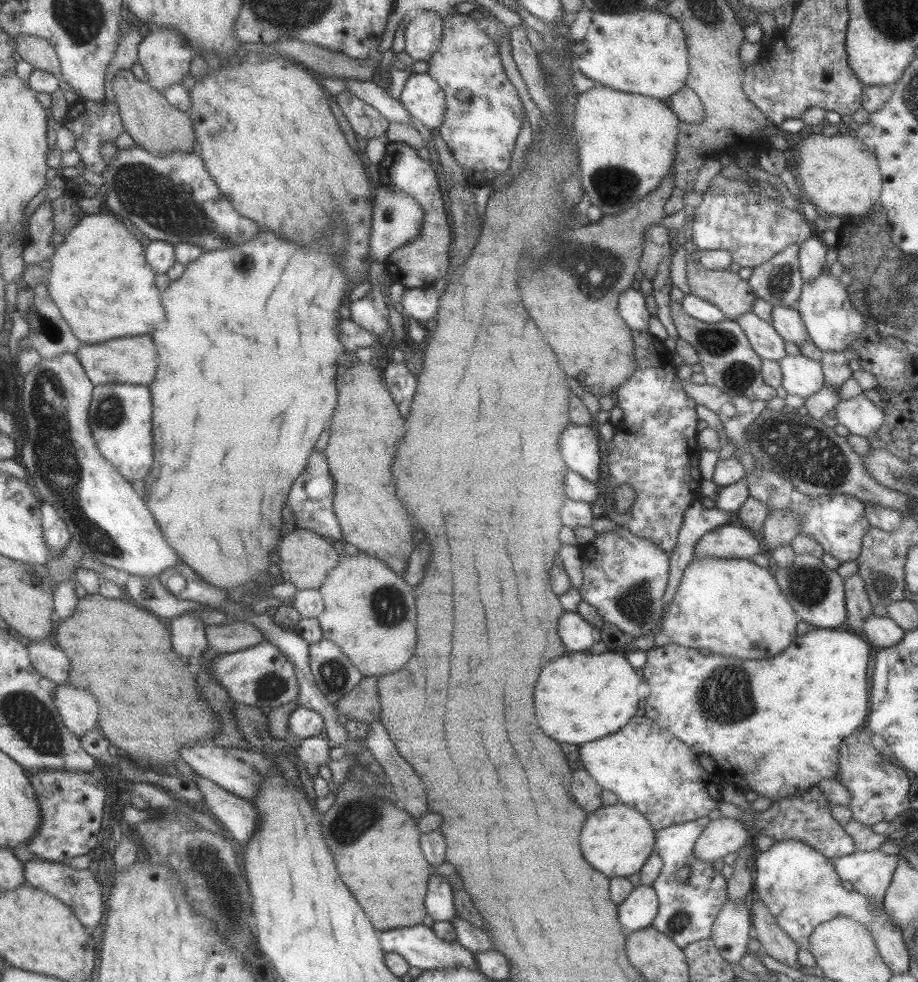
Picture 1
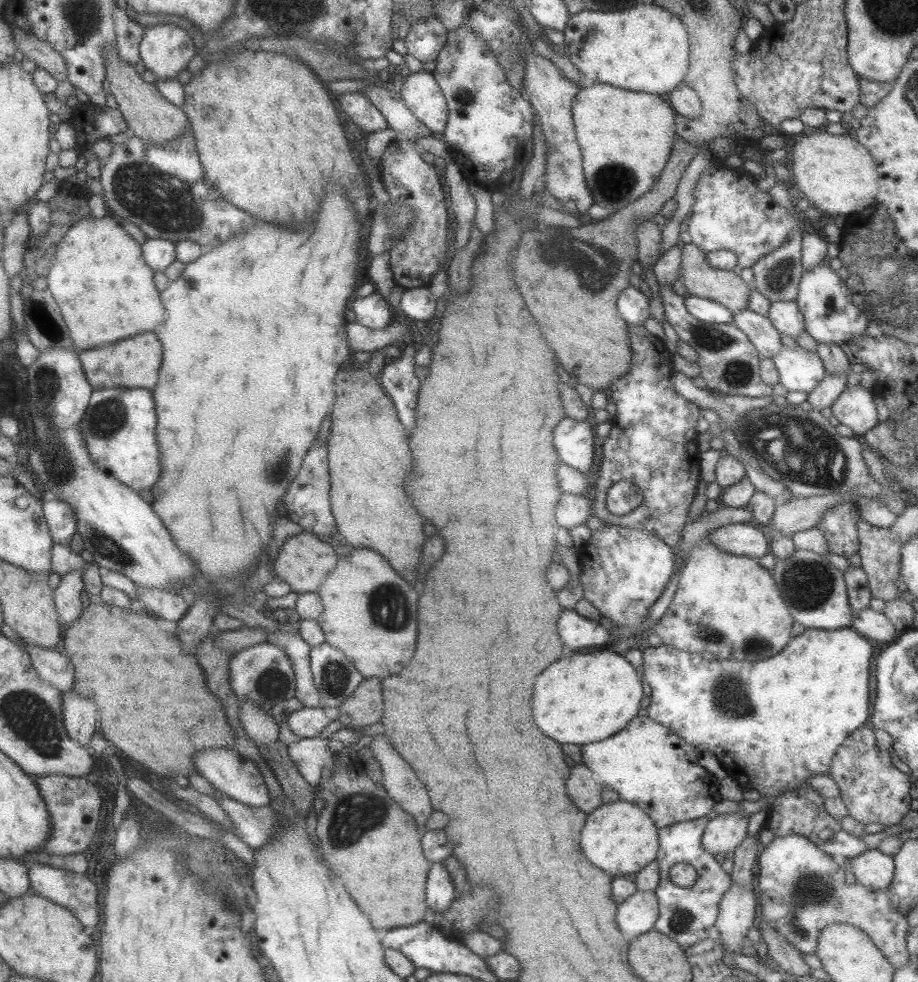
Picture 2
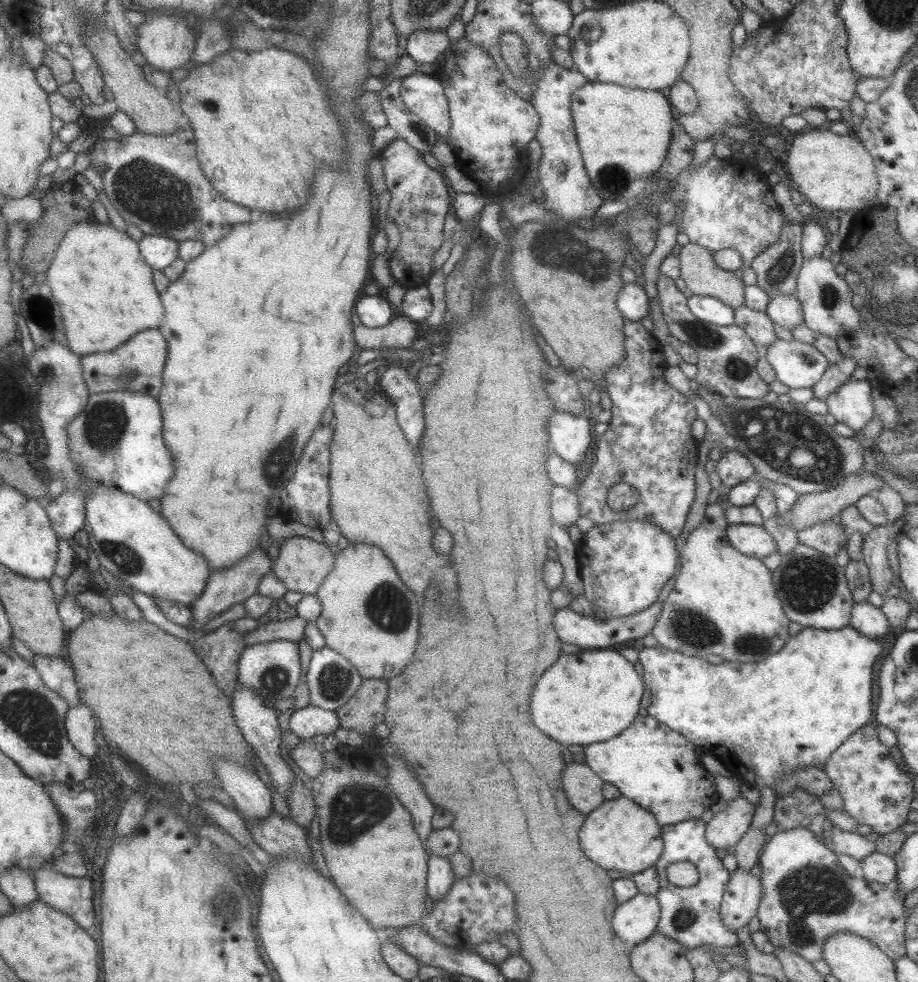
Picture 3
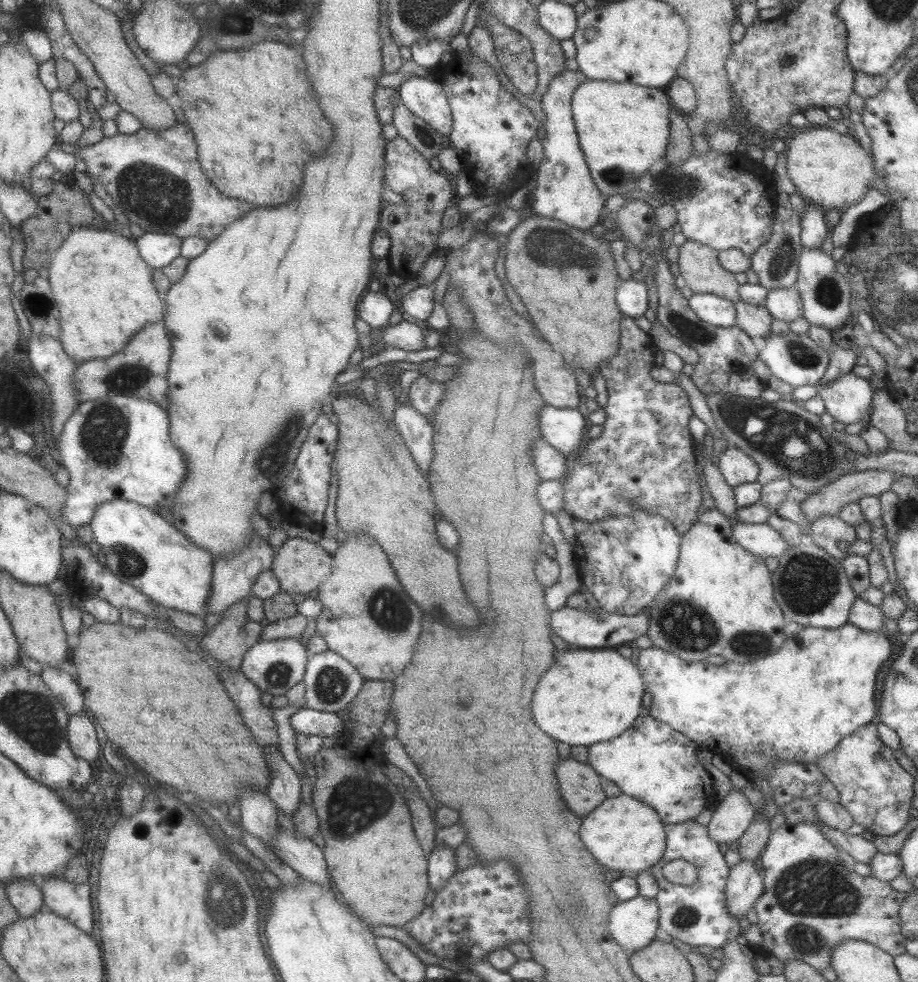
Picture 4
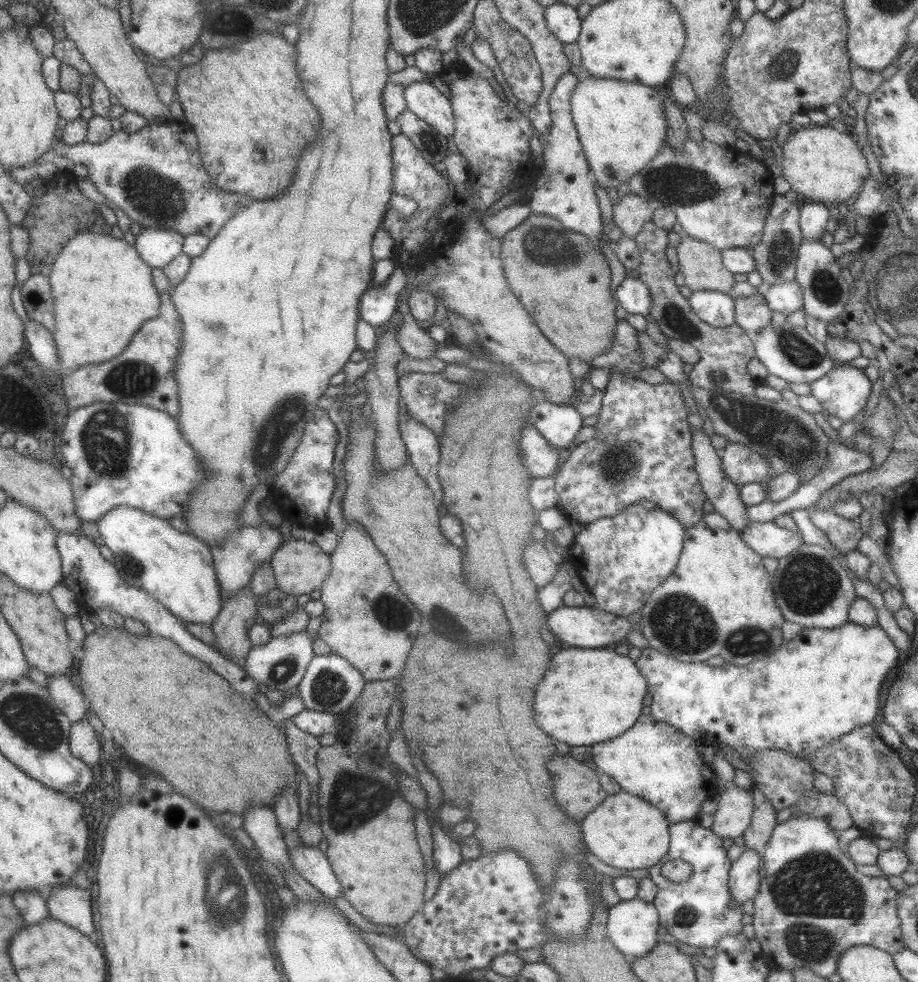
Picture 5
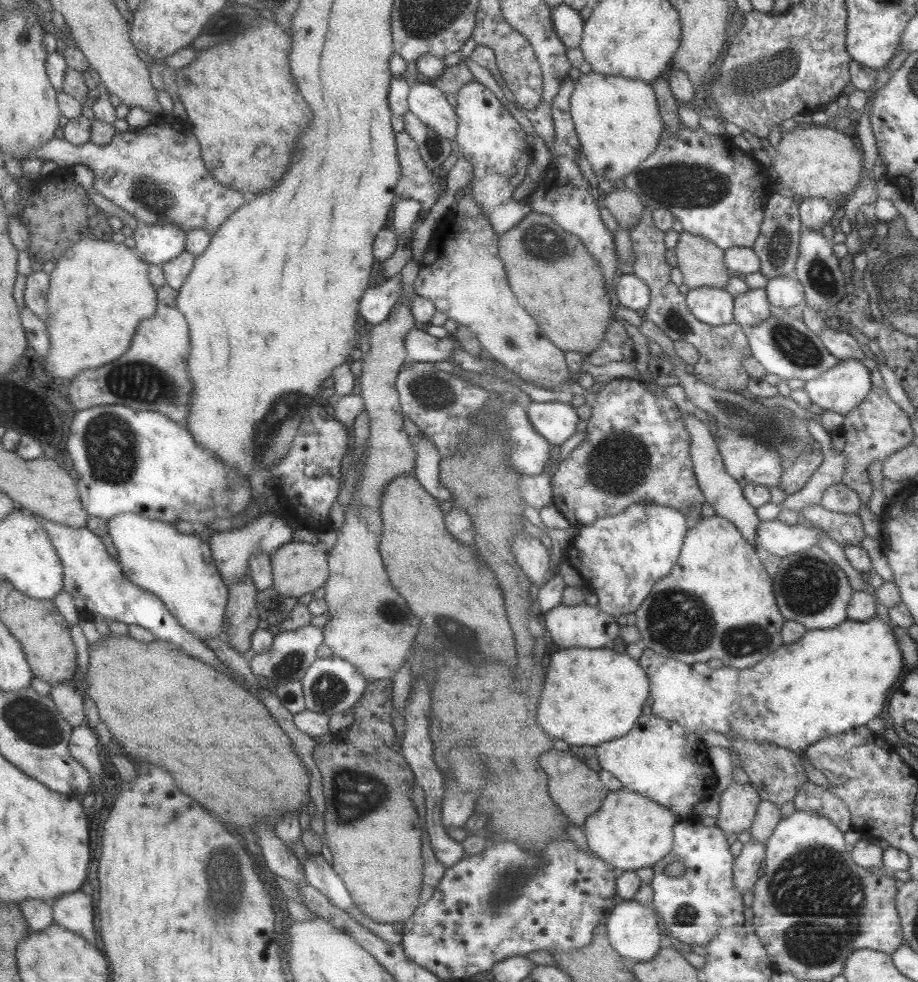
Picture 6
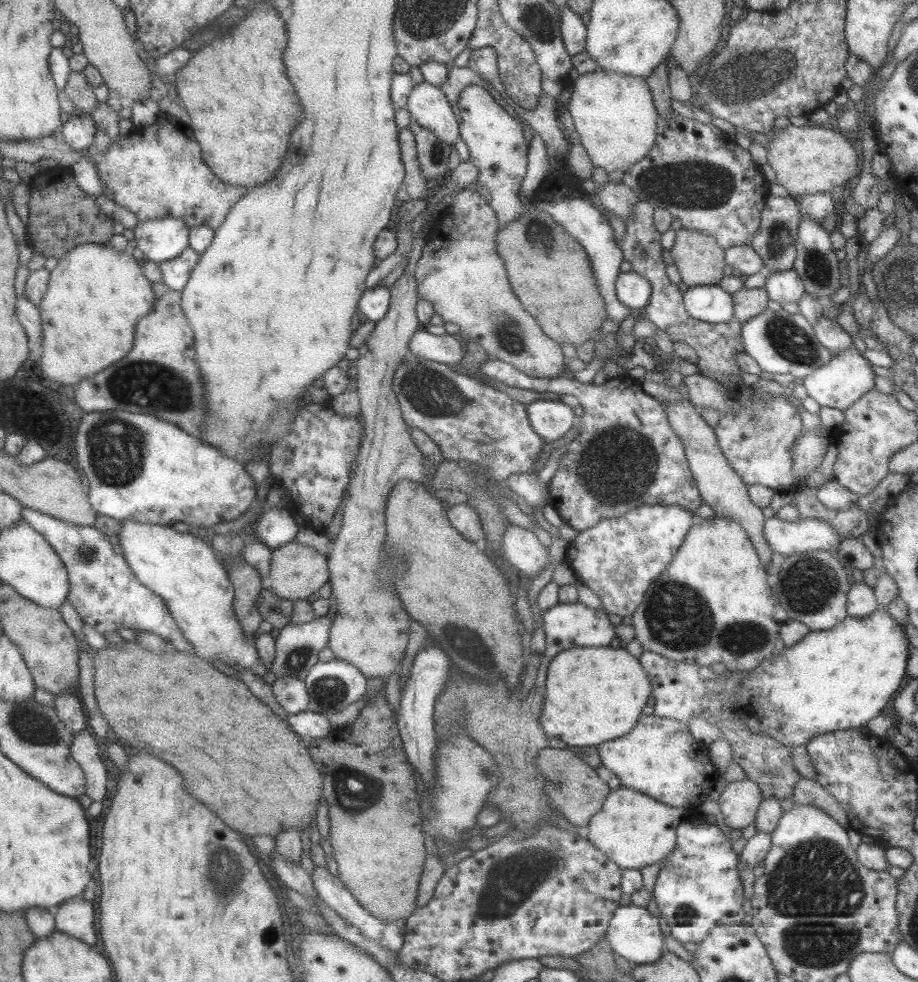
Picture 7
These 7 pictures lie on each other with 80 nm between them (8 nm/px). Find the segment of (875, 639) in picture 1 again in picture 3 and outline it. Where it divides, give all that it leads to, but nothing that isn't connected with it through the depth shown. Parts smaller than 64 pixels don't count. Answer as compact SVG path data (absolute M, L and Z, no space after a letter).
M867 601L853 603L848 625L854 628L859 634L875 639L883 638L891 629L880 607L872 606Z

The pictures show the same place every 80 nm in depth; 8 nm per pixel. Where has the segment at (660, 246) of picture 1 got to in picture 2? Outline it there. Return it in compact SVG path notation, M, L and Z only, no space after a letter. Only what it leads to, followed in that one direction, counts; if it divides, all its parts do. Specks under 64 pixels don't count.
M644 220L635 231L637 237L638 263L643 270L652 269L659 257L661 245L660 220Z

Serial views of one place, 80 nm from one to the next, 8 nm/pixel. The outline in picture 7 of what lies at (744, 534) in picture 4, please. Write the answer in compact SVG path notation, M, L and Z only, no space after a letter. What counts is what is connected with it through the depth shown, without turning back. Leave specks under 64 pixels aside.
M765 518L763 536L769 548L784 557L800 552L824 550L835 555L839 548L839 538L825 522L799 518L794 522L779 518Z

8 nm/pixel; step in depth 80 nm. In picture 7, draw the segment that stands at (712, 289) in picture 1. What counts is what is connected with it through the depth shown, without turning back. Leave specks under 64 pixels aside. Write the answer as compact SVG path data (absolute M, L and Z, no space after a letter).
M681 228L670 248L673 264L687 287L718 285L728 272L724 250L713 237Z

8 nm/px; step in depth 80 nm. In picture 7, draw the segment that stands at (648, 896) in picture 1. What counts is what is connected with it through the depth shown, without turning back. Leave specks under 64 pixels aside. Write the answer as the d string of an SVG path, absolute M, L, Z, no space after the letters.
M633 903L626 906L619 905L608 920L605 937L614 954L636 965L650 963L665 952L663 951L664 938L661 937L661 931L659 931L657 917L651 915L646 906L638 907Z

